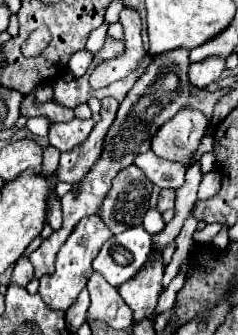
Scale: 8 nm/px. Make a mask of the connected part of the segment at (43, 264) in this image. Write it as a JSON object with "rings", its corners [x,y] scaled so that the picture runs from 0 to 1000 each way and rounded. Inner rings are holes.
{"rings":[[[744,143],[744,149],[643,167],[643,185],[576,233],[576,245],[559,251],[559,263],[542,269],[525,299],[500,310],[492,352],[483,352],[483,364],[466,370],[466,382],[458,382],[458,394],[441,406],[424,472],[349,525],[349,537],[307,549],[298,573],[256,591],[256,609],[265,609],[265,675],[248,687],[231,687],[206,710],[189,710],[181,728],[147,752],[130,752],[122,776],[147,794],[147,824],[155,830],[172,830],[181,818],[214,818],[223,812],[231,758],[256,740],[265,716],[282,716],[282,704],[298,699],[298,681],[315,681],[315,669],[349,645],[382,645],[382,639],[416,633],[450,573],[466,567],[475,525],[500,507],[550,496],[567,484],[567,466],[618,454],[634,442],[634,406],[668,388],[668,376],[693,370],[693,358],[710,358],[761,322],[777,322],[794,310],[803,269],[811,269],[811,257],[794,245],[794,191],[803,191],[794,185],[794,149],[786,143]]]}

